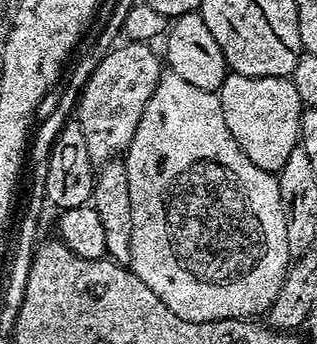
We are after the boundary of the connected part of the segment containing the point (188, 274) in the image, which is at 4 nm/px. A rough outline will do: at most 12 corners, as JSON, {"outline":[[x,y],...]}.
{"outline":[[160,75],[125,153],[130,271],[189,322],[287,277],[274,175]]}

